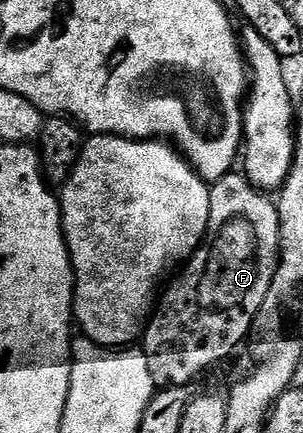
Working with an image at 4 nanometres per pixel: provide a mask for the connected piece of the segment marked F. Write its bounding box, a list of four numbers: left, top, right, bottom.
[142,173,280,388]

